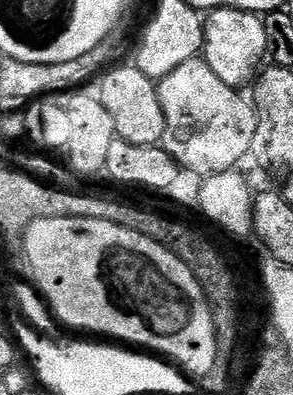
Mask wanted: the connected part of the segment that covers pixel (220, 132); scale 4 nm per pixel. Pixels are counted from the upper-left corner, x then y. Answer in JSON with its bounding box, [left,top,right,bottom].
[158,60,258,170]

